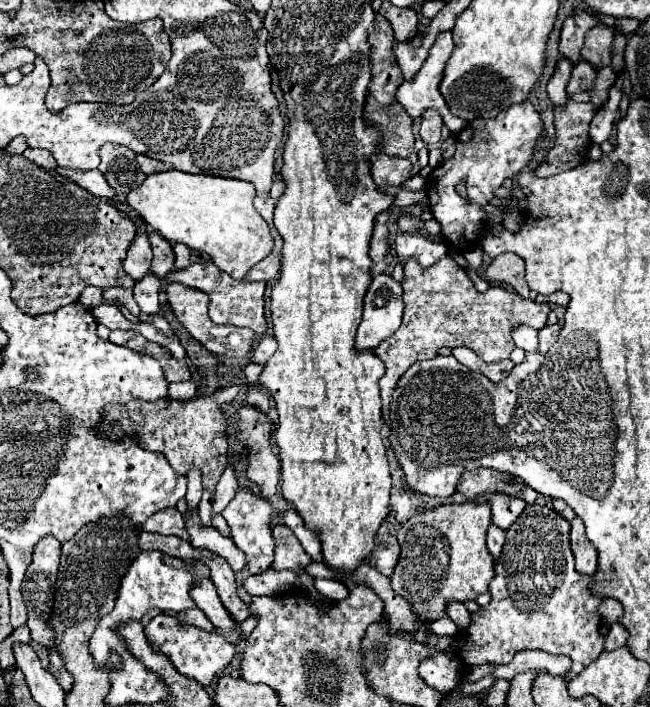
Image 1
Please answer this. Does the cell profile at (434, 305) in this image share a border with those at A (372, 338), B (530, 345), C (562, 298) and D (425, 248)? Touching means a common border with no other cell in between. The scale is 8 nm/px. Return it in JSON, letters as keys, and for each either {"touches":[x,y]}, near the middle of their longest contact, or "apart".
{"A":{"touches":[401,318]},"B":{"touches":[518,326]},"C":{"touches":[540,302]},"D":{"touches":[424,265]}}

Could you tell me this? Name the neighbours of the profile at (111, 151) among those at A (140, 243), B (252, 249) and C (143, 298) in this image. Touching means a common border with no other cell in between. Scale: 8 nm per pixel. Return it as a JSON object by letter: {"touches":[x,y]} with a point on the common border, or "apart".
{"A":"apart","B":{"touches":[136,188]},"C":"apart"}

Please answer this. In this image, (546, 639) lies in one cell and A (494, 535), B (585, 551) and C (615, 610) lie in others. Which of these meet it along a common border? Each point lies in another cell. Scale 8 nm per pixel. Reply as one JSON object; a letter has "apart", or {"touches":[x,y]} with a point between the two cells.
{"A":{"touches":[502,547]},"B":{"touches":[573,554]},"C":{"touches":[599,611]}}

